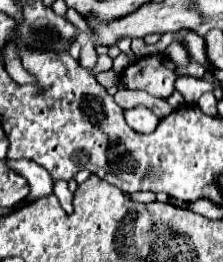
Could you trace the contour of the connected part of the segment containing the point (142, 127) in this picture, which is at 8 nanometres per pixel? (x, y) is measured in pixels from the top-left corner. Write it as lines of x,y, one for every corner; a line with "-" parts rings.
133,108
133,110
125,110
125,122
135,130
135,132
153,132
159,124
159,118
147,110
147,108

